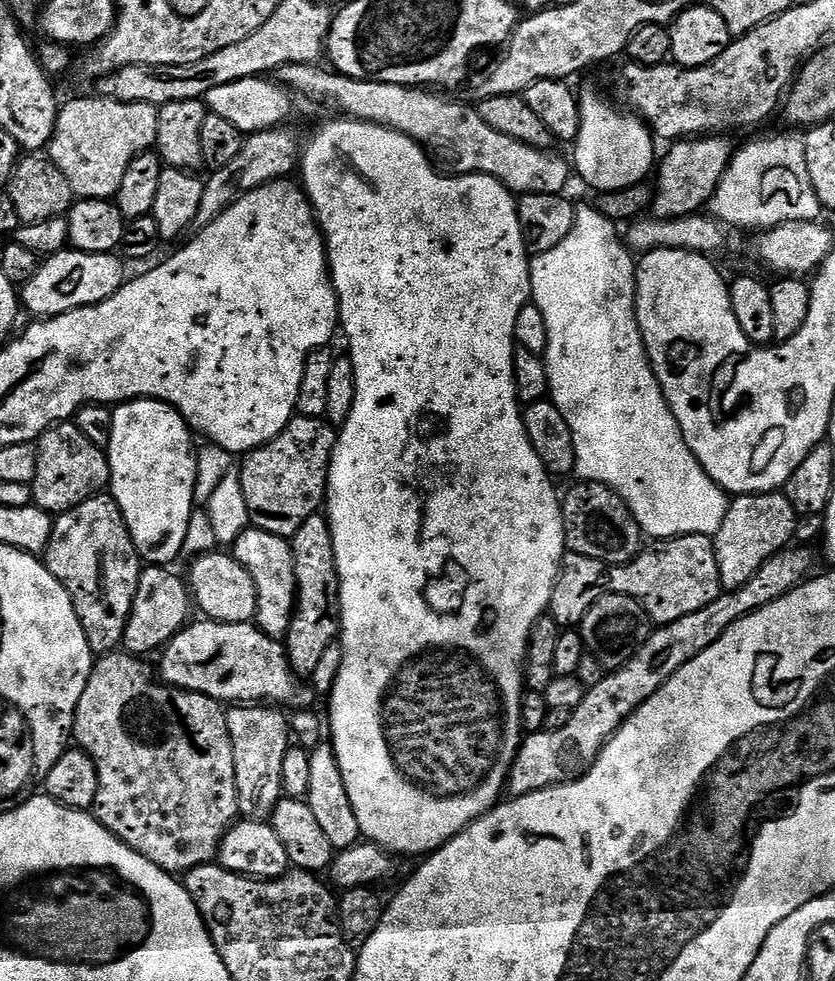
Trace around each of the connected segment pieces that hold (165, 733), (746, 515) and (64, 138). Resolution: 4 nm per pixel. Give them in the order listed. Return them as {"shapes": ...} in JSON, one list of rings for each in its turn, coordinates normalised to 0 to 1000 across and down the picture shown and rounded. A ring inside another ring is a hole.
{"shapes":[[[[147,663],[121,668],[111,676],[110,686],[103,695],[103,703],[98,703],[98,712],[93,716],[89,754],[90,757],[91,754],[96,757],[92,758],[95,766],[102,767],[109,775],[115,777],[117,813],[113,821],[113,831],[116,838],[127,842],[127,846],[132,846],[132,850],[140,852],[147,860],[156,862],[156,866],[160,866],[165,871],[170,871],[170,875],[184,879],[184,883],[189,883],[195,889],[223,891],[229,885],[255,880],[260,876],[263,857],[287,832],[285,801],[280,797],[280,765],[275,756],[273,731],[265,715],[244,709],[240,705],[224,705],[222,701],[207,701],[206,698],[188,692],[183,682],[181,685],[172,677],[176,676],[169,670],[154,669]]],[[[938,501],[893,502],[872,515],[869,528],[860,536],[853,556],[860,569],[860,585],[866,602],[884,601],[925,567],[931,567],[950,554],[953,544],[953,521]]],[[[101,98],[97,102],[86,102],[67,115],[67,131],[55,152],[59,163],[79,177],[87,197],[103,204],[127,204],[138,201],[141,190],[146,190],[146,180],[151,169],[160,165],[163,159],[178,154],[189,141],[189,120],[192,110],[184,106],[156,104],[152,100],[144,102],[123,102],[120,98]]]]}

